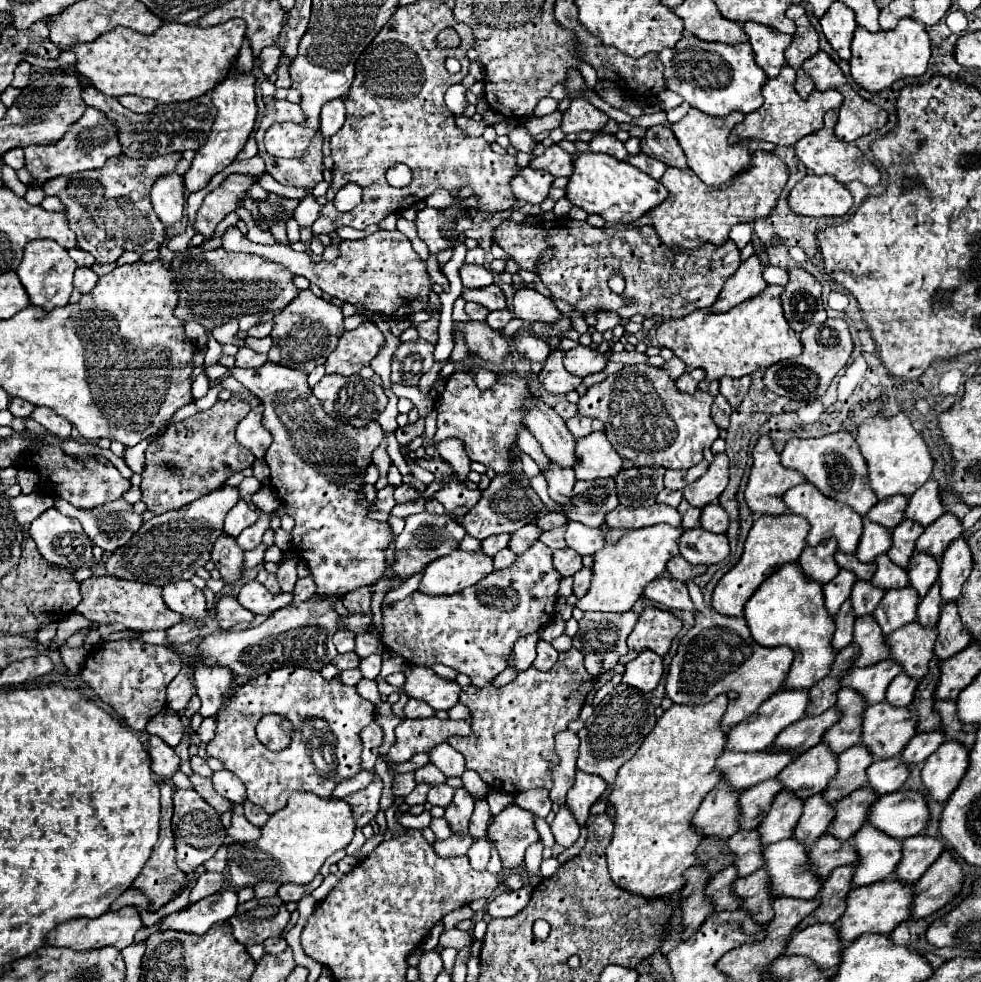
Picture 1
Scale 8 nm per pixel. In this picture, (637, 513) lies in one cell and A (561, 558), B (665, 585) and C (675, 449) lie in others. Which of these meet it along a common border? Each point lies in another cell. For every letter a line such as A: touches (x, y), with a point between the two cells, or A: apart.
A: apart
B: apart
C: apart

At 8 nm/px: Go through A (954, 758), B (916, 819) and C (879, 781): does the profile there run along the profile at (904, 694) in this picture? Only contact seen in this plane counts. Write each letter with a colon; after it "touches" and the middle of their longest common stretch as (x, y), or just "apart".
A: apart
B: apart
C: apart

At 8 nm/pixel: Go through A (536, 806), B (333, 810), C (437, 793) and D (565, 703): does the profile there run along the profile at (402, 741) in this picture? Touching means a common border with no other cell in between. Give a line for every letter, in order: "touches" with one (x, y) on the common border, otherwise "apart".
A: apart
B: apart
C: apart
D: touches (462, 735)

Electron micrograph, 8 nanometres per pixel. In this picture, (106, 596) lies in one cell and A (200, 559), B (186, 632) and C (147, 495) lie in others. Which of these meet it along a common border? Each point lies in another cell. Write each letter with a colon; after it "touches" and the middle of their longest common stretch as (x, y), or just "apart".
A: touches (134, 580)
B: touches (172, 625)
C: apart

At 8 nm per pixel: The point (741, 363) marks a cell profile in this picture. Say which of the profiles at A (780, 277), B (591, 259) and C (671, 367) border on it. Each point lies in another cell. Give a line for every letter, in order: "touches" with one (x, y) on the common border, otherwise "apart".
A: touches (776, 284)
B: touches (687, 314)
C: touches (682, 362)

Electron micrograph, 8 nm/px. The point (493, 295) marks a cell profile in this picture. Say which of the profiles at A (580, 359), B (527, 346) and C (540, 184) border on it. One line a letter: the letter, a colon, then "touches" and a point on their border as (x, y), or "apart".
A: apart
B: apart
C: apart

